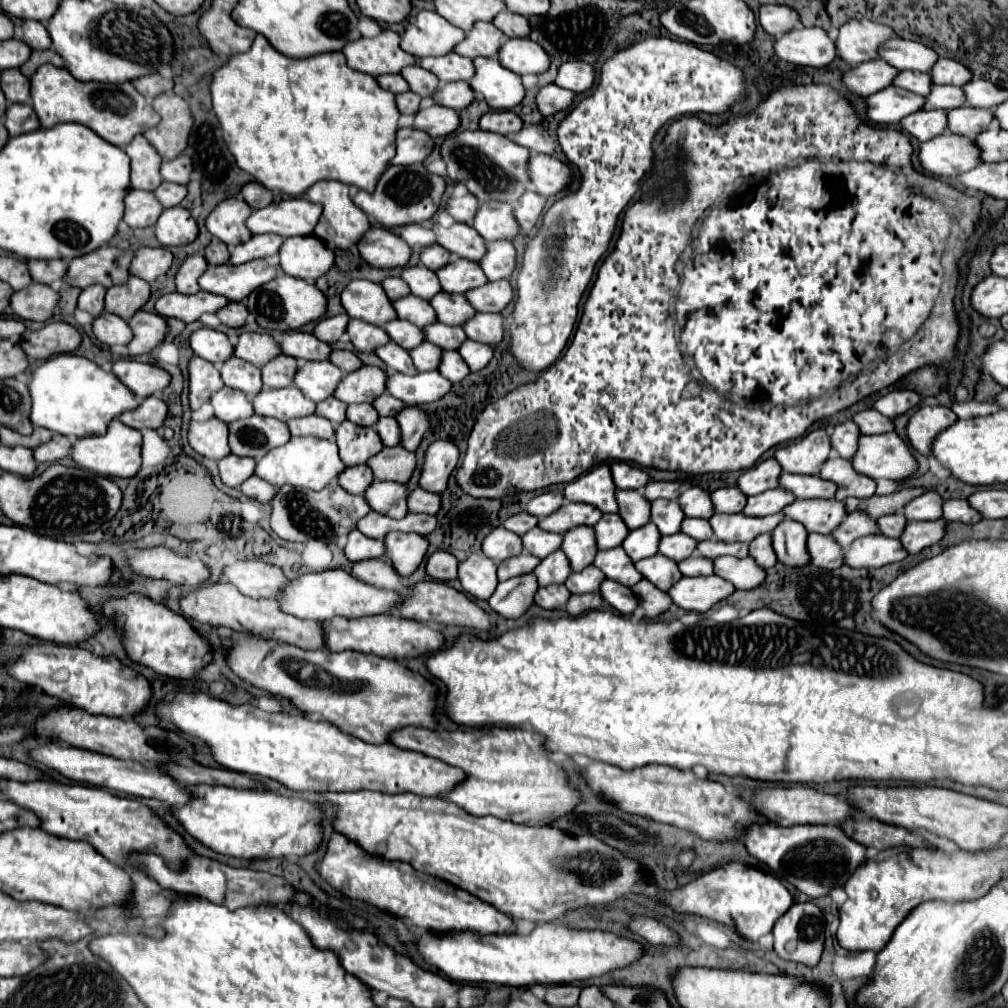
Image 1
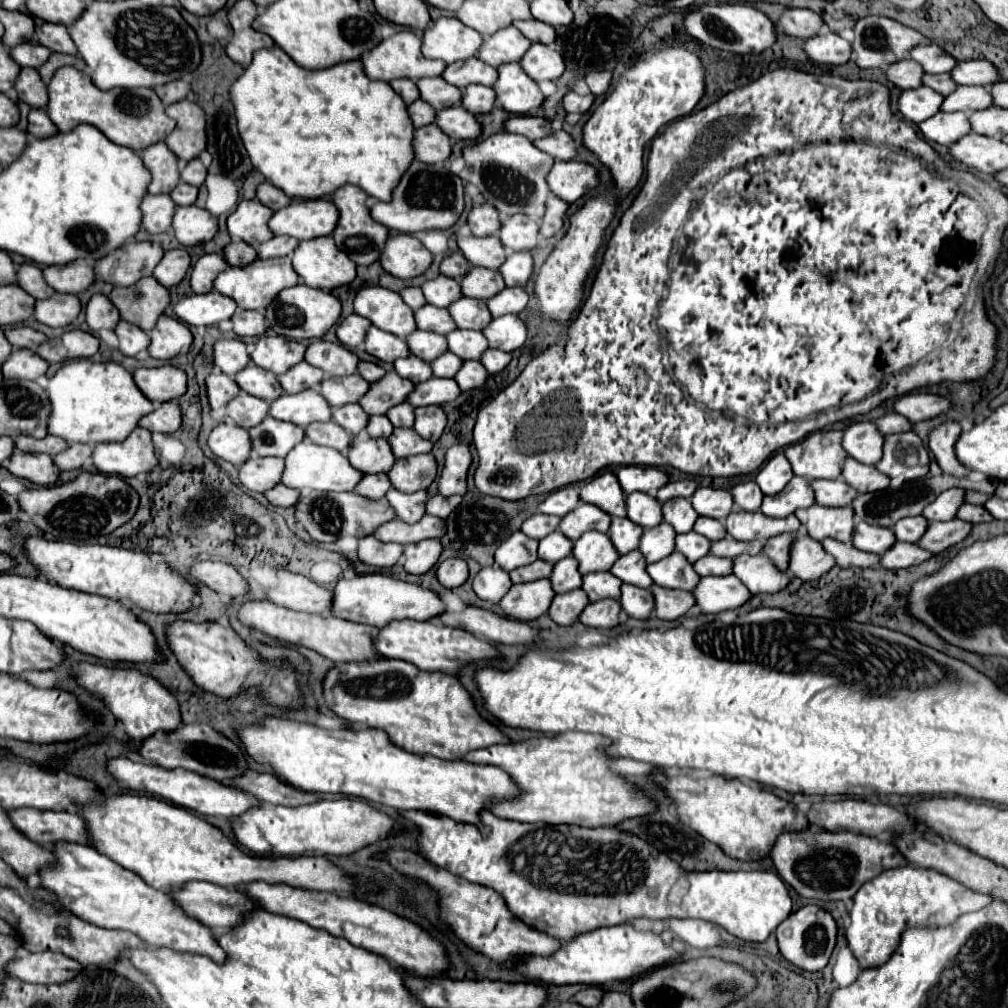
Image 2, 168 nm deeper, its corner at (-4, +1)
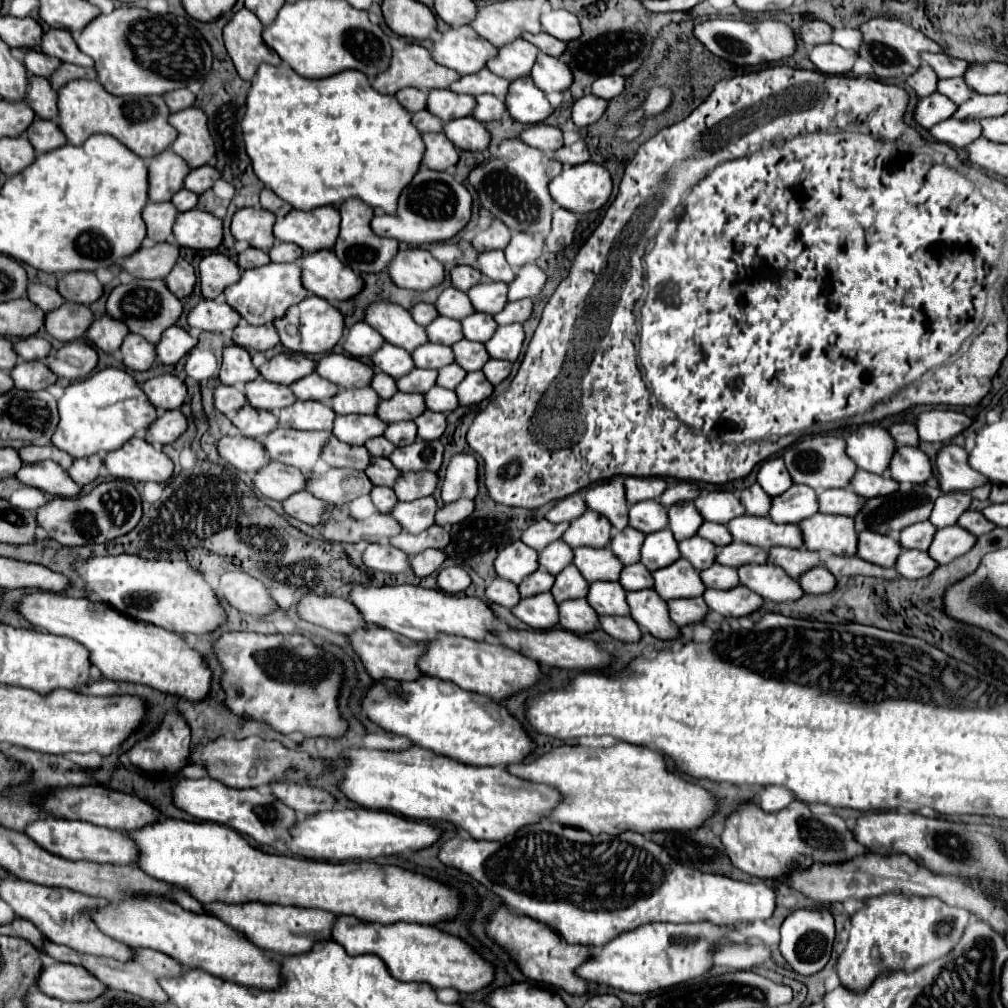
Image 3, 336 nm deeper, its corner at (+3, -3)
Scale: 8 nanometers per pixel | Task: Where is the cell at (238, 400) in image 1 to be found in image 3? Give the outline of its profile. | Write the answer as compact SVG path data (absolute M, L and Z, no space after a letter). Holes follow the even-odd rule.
M246 403L234 417L232 423L242 431L244 437L262 437L266 433L270 433L272 429L276 429L278 419L274 413L264 411L264 409L254 409L250 407L250 403Z

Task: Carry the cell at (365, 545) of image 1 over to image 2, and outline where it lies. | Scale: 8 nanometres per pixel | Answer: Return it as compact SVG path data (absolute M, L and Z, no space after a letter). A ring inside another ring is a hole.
M373 535L359 539L359 559L373 567L393 567L403 555L403 545L383 543Z

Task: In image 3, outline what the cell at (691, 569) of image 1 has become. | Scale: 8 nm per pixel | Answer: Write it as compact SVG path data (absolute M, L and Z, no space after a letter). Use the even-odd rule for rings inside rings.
M714 563L712 567L700 571L700 579L706 587L714 587L714 589L732 589L734 585L738 585L736 569L720 563Z

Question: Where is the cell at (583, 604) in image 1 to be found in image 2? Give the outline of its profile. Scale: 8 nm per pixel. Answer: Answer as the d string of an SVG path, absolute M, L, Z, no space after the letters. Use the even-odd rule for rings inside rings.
M601 599L595 603L589 603L585 611L581 613L579 621L587 627L599 627L599 629L613 629L621 625L619 619L621 613L621 603L615 599Z

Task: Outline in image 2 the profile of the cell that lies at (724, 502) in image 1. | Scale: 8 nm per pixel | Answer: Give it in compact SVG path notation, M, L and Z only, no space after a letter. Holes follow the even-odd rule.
M755 481L741 483L741 485L733 487L731 495L735 499L735 505L743 511L759 511L759 507L763 503L763 497L765 497Z

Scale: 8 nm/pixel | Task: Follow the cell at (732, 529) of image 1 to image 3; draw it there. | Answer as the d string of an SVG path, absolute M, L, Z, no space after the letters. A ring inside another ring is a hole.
M740 515L740 517L734 517L726 527L732 533L734 541L742 541L762 549L770 549L774 545L796 549L804 545L802 533L796 525L776 525L766 517Z

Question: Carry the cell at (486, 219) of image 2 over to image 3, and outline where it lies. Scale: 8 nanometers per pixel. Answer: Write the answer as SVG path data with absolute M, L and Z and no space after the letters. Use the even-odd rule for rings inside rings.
M492 219L492 223L486 229L480 229L476 233L472 245L476 251L488 251L488 249L504 249L508 241L510 229L500 219Z

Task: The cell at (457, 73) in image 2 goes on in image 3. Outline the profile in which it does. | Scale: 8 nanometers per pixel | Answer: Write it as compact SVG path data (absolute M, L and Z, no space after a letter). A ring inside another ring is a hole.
M482 69L474 75L462 75L458 81L450 85L450 91L474 95L474 97L482 93L490 93L490 95L496 95L498 99L504 99L508 91L508 81L490 73L488 69Z

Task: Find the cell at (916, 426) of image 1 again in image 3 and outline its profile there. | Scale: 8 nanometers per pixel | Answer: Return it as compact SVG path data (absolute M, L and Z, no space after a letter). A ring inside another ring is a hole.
M946 443L936 453L936 467L938 467L938 481L942 493L950 491L970 491L988 483L988 479L974 471L968 465L968 453L964 447L956 447L954 443Z

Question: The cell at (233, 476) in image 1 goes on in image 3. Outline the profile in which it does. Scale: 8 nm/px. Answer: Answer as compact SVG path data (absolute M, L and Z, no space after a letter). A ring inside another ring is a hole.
M270 457L268 459L268 465L262 467L262 471L254 473L252 477L252 485L262 497L282 501L288 495L302 491L304 487L302 471L298 471L296 467L286 467L284 463L272 461Z

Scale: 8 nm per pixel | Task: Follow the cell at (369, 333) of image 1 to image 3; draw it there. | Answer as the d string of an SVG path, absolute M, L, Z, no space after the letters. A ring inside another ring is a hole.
M382 343L382 347L370 355L370 361L386 375L398 379L406 373L410 373L414 369L414 361L410 357L408 351L396 347L396 345L390 345L390 343Z

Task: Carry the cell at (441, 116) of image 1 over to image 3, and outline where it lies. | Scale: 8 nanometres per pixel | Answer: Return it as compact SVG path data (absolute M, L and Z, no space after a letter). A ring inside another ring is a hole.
M460 117L444 123L442 133L462 151L482 151L490 143L490 133L474 117Z

